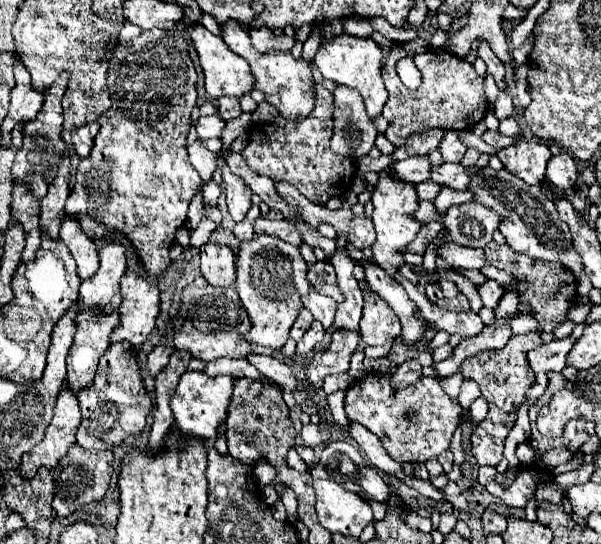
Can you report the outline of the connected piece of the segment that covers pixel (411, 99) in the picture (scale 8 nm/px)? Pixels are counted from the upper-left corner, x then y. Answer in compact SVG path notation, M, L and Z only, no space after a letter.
M397 46L389 52L385 68L383 68L383 82L389 92L389 100L383 108L383 116L389 120L389 128L385 130L385 138L393 146L403 146L409 134L425 132L431 128L443 130L469 130L473 128L487 112L487 96L483 90L485 74L477 74L473 64L463 58L457 58L445 50L427 50L425 54L413 56L415 66L421 70L423 80L417 90L409 90L397 76L395 62L405 58L407 52Z

